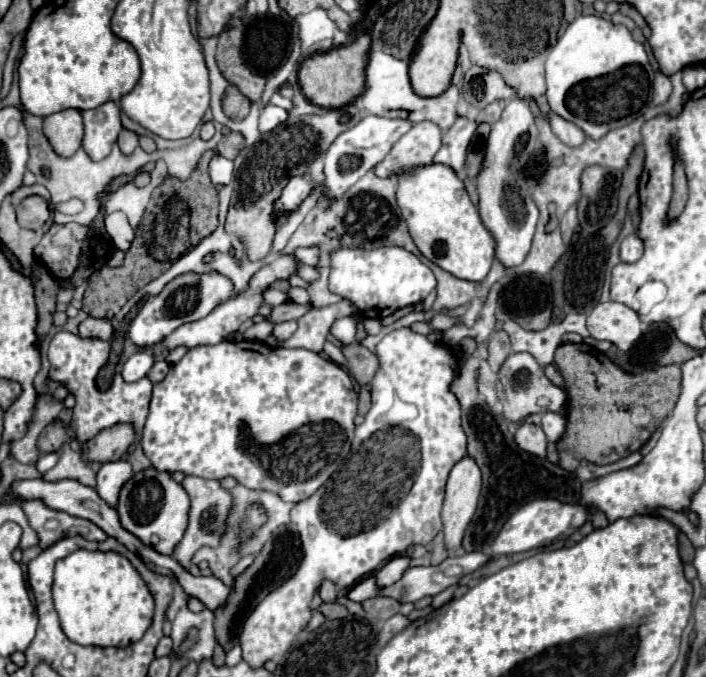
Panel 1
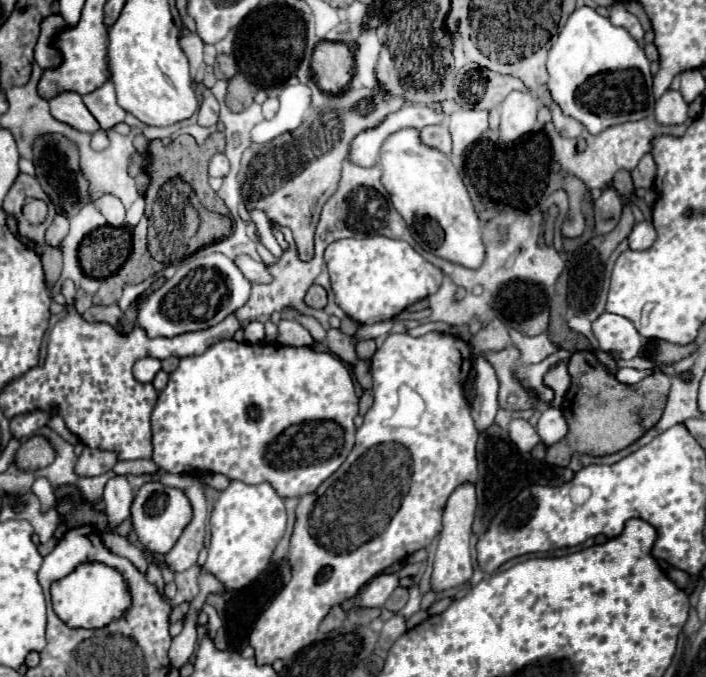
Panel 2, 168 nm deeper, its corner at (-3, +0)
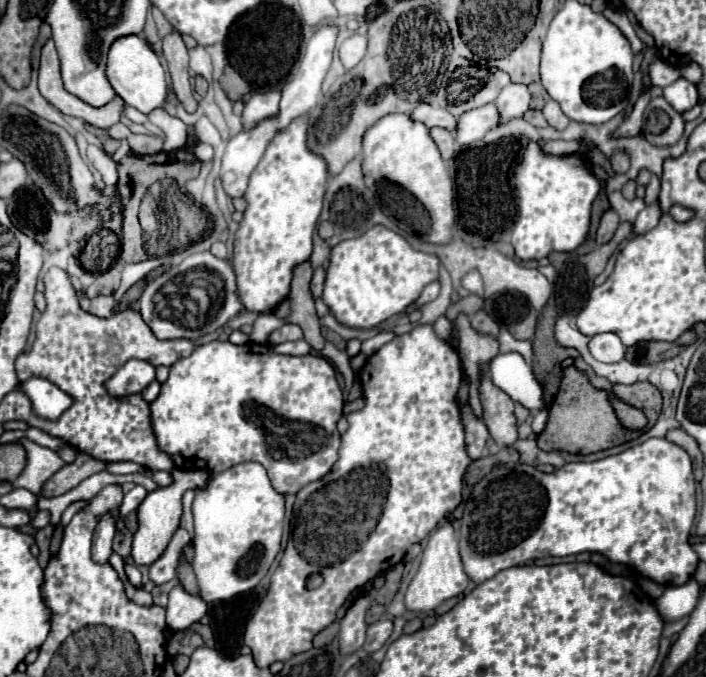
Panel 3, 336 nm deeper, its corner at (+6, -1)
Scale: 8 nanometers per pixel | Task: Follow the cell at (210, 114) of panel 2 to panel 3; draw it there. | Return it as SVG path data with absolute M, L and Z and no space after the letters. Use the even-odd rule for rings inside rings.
M172 33L164 37L164 57L168 61L168 71L172 77L172 87L178 101L184 105L188 113L198 109L198 101L194 97L194 87L190 85L188 75L188 49L180 37L180 33Z

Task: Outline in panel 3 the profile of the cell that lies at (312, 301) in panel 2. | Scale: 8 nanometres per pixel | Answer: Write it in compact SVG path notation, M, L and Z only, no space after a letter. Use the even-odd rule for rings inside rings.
M316 269L316 271L314 271L314 277L312 277L312 283L310 283L310 293L312 293L312 297L314 297L314 299L318 299L318 297L322 295L324 279L326 279L324 269Z

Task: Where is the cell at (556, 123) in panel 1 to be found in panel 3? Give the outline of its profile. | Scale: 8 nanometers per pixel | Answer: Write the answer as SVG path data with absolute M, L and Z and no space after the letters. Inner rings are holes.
M550 99L546 105L544 105L542 113L544 113L544 117L546 117L548 125L552 125L554 129L566 129L566 125L570 123L570 119L568 119L568 117L562 113L560 105L558 105L556 101L552 101L552 99Z

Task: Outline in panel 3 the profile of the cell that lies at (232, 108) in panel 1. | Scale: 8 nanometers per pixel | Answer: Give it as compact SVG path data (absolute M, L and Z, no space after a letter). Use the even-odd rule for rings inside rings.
M232 67L224 69L224 75L220 77L220 87L224 89L230 101L240 101L250 93L250 85Z

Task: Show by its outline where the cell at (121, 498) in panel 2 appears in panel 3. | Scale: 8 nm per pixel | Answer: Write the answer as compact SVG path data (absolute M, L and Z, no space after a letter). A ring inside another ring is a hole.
M106 513L100 517L96 533L94 533L94 541L92 541L92 559L98 563L106 563L110 553L112 553L112 539L114 539L114 529L116 527L116 519L112 513Z

